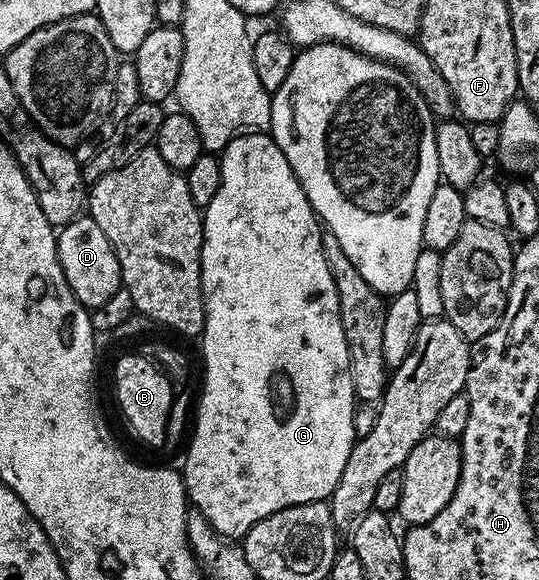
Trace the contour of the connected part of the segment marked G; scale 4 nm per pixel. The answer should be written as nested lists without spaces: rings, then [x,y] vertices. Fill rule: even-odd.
[[[268,133],[235,135],[224,147],[219,160],[222,185],[218,185],[214,201],[210,201],[210,205],[202,211],[204,244],[200,254],[200,280],[204,290],[204,392],[200,395],[200,408],[196,411],[196,432],[192,435],[188,456],[184,459],[182,478],[187,502],[200,511],[206,521],[210,521],[216,534],[229,541],[240,541],[255,523],[262,521],[262,517],[270,517],[270,513],[278,513],[282,509],[303,503],[319,503],[332,496],[338,485],[338,477],[342,477],[342,469],[346,469],[350,449],[357,440],[354,433],[354,413],[358,400],[350,377],[350,357],[346,333],[340,320],[338,293],[334,277],[330,277],[324,246],[320,240],[322,224],[312,210],[298,177],[294,177],[290,161],[286,161],[282,149],[278,149]]]

